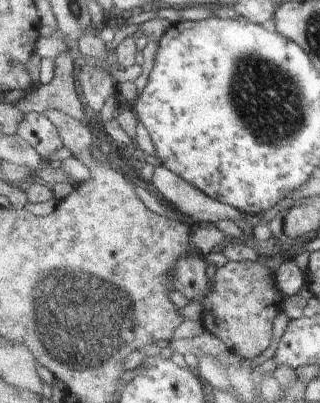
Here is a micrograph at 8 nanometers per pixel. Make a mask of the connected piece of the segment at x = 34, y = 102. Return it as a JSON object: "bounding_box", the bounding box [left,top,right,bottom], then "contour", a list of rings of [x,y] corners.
{"bounding_box":[17,53,86,122],"contour":[[[62,53],[55,59],[56,77],[49,84],[39,84],[36,90],[26,99],[17,103],[17,106],[25,113],[46,110],[62,110],[68,115],[86,122],[86,107],[84,101],[78,95],[76,77],[74,77],[74,56],[76,53]]]}

